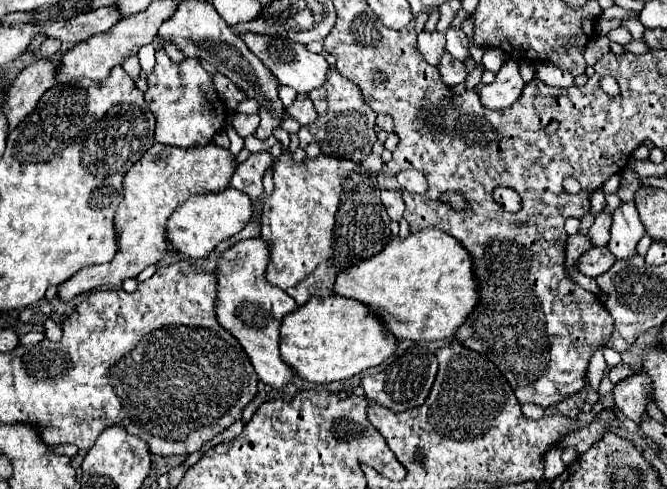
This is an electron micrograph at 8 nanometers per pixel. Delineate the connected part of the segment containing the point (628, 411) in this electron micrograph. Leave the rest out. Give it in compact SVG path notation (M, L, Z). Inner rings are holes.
M637 373L613 387L613 399L617 409L631 421L639 421L643 417L645 403L651 399L651 381L645 377L645 373Z

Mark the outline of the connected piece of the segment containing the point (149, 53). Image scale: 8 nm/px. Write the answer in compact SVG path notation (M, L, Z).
M145 45L145 47L137 53L137 57L139 57L139 61L141 61L141 69L143 69L145 73L149 73L149 71L153 69L153 65L155 65L155 47L153 47L153 45Z

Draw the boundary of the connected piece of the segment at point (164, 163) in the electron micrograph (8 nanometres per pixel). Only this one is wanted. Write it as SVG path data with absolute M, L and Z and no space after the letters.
M155 143L125 175L125 195L115 213L115 231L119 245L115 257L105 265L83 267L59 287L59 297L71 299L83 291L119 287L125 279L137 277L147 265L161 261L167 249L165 221L171 217L171 213L191 195L215 193L229 187L235 167L237 161L229 153L229 149L223 149L215 143L193 149L179 149Z

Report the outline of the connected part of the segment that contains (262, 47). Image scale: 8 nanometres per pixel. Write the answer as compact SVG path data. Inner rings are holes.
M239 33L239 37L249 47L249 51L253 55L257 55L263 61L263 65L275 75L279 85L289 85L297 93L309 93L309 91L313 91L325 83L325 77L329 71L327 61L321 55L307 51L305 45L301 45L297 41L289 41L289 39L281 39L281 37L269 37L269 35L257 35L257 33Z

